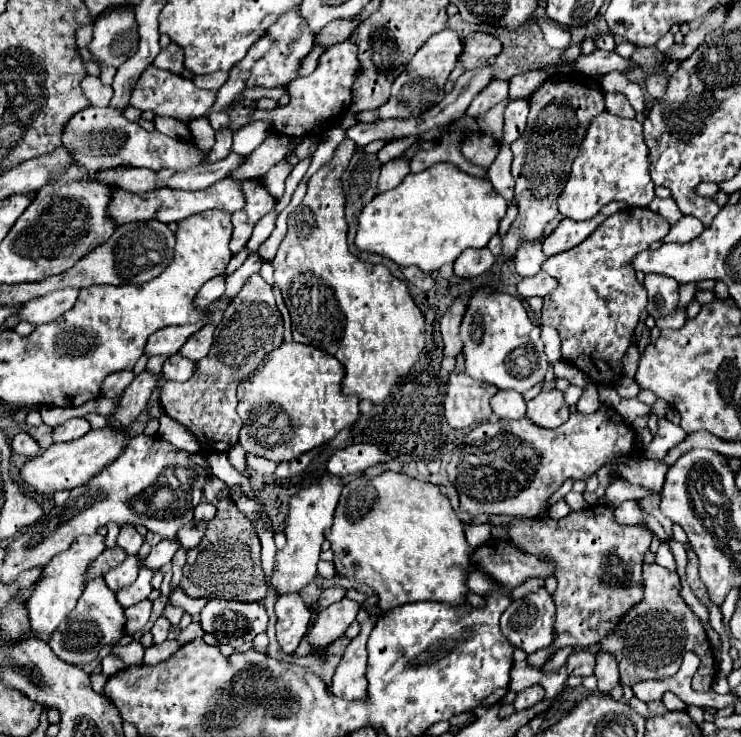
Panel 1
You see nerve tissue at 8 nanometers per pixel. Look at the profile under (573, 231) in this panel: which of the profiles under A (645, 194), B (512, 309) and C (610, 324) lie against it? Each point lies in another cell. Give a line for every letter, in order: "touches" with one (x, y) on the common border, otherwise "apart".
A: touches (597, 213)
B: apart
C: touches (588, 236)

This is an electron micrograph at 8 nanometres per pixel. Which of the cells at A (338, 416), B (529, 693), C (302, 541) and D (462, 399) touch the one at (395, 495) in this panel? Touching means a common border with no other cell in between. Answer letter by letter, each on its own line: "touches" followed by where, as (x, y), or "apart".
A: apart
B: apart
C: touches (334, 512)
D: apart

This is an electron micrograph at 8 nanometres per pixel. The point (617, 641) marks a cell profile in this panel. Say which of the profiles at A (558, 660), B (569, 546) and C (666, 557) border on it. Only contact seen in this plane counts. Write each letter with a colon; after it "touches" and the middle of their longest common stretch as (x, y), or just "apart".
A: apart
B: touches (629, 607)
C: touches (665, 567)

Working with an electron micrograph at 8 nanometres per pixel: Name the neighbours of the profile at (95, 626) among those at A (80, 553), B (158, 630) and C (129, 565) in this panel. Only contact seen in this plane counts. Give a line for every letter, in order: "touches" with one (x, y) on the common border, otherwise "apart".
A: touches (78, 599)
B: apart
C: touches (107, 585)

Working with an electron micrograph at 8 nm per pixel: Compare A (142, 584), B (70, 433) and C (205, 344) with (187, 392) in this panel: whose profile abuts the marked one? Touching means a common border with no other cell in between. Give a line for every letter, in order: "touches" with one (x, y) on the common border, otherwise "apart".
A: apart
B: apart
C: touches (210, 346)

